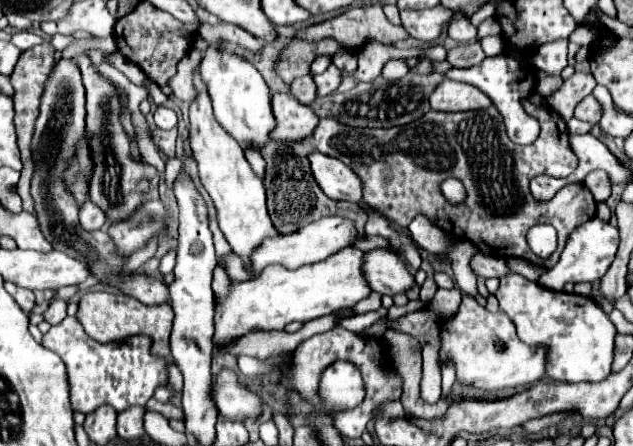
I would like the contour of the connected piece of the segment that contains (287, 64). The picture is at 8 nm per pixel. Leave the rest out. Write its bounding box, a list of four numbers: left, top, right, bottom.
[275,39,343,85]

